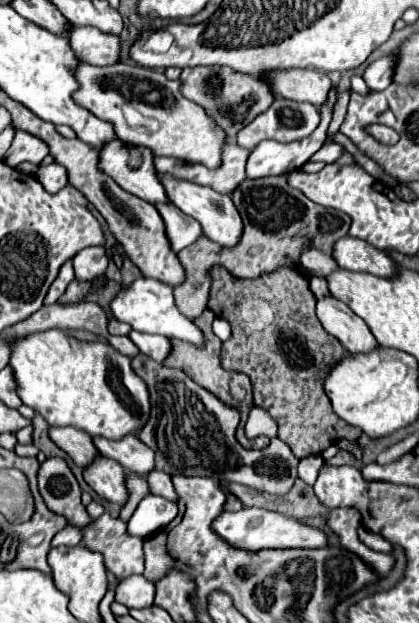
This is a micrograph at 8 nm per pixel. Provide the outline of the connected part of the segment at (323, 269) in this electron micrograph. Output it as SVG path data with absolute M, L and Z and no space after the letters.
M313 247L301 253L301 265L307 267L315 277L327 277L329 273L339 269L337 261L331 255L321 255L321 251L313 251Z

